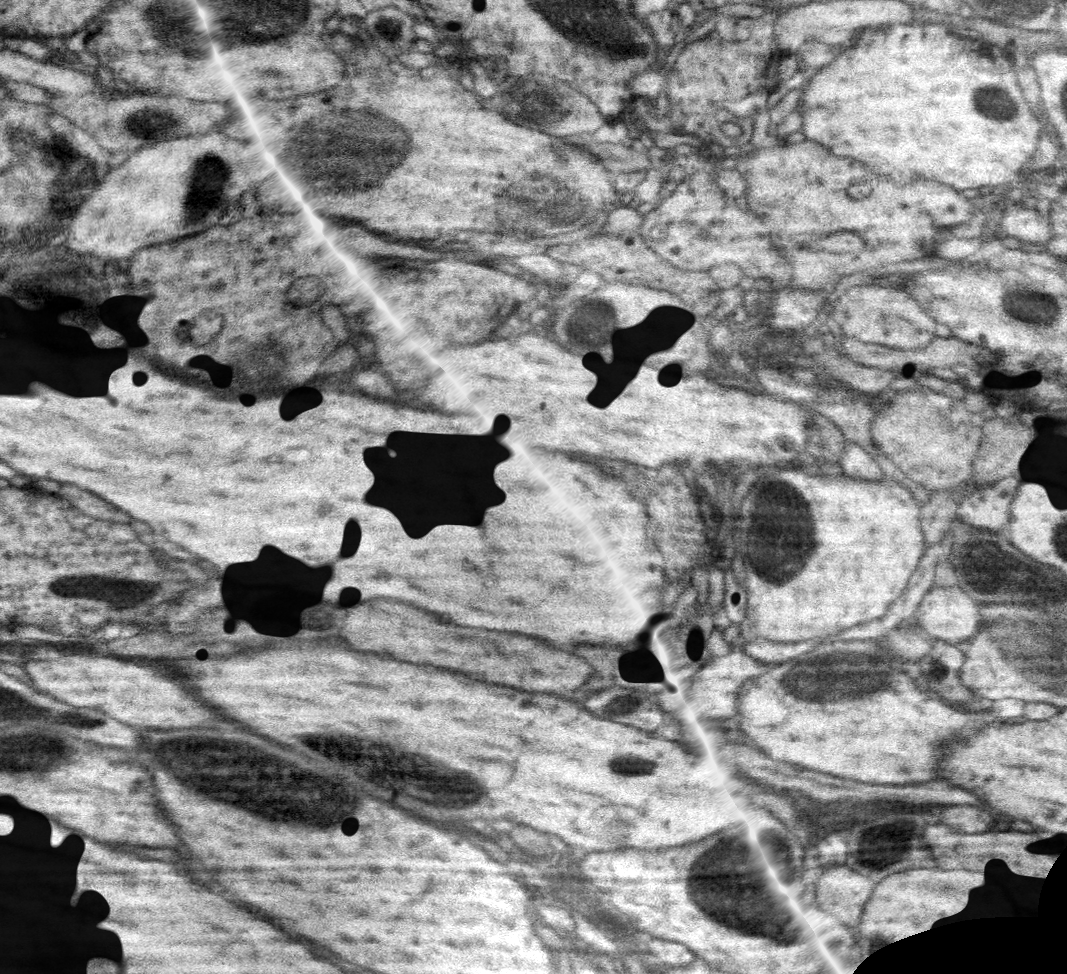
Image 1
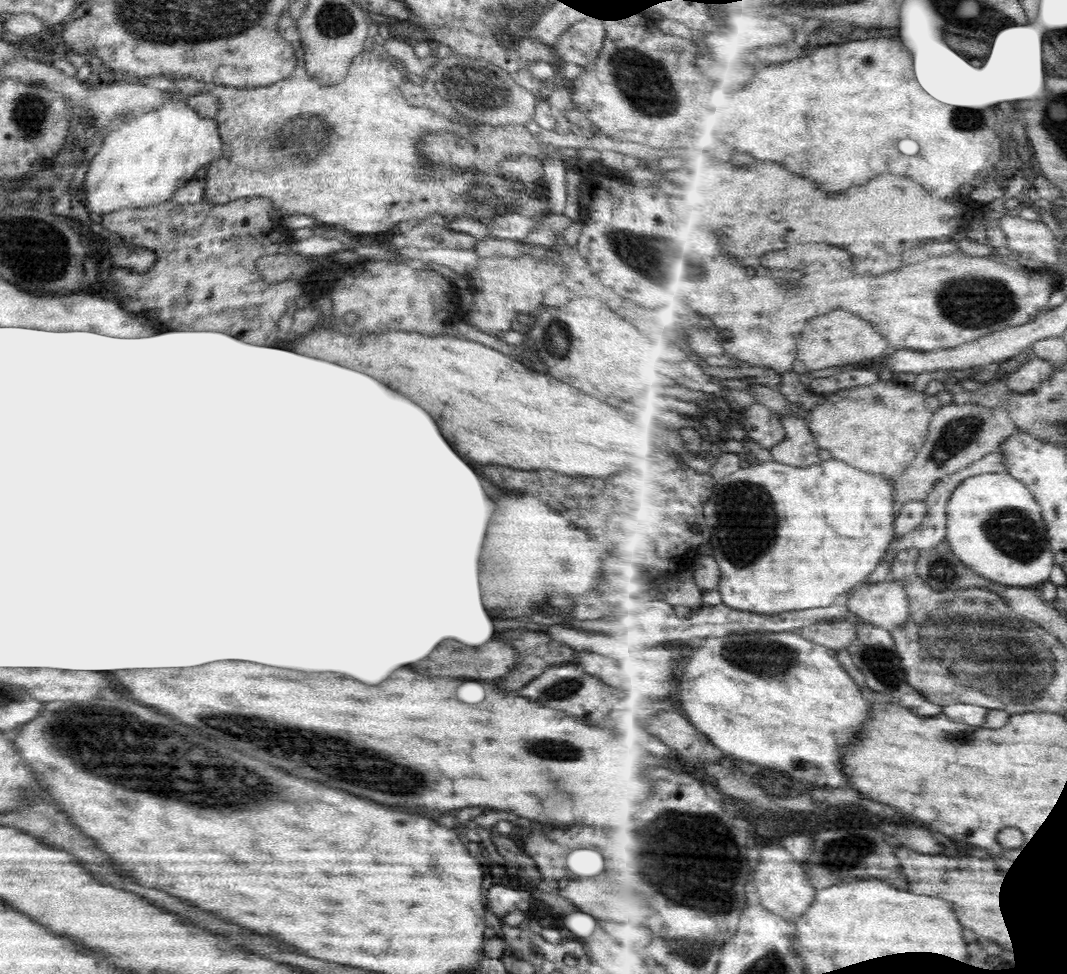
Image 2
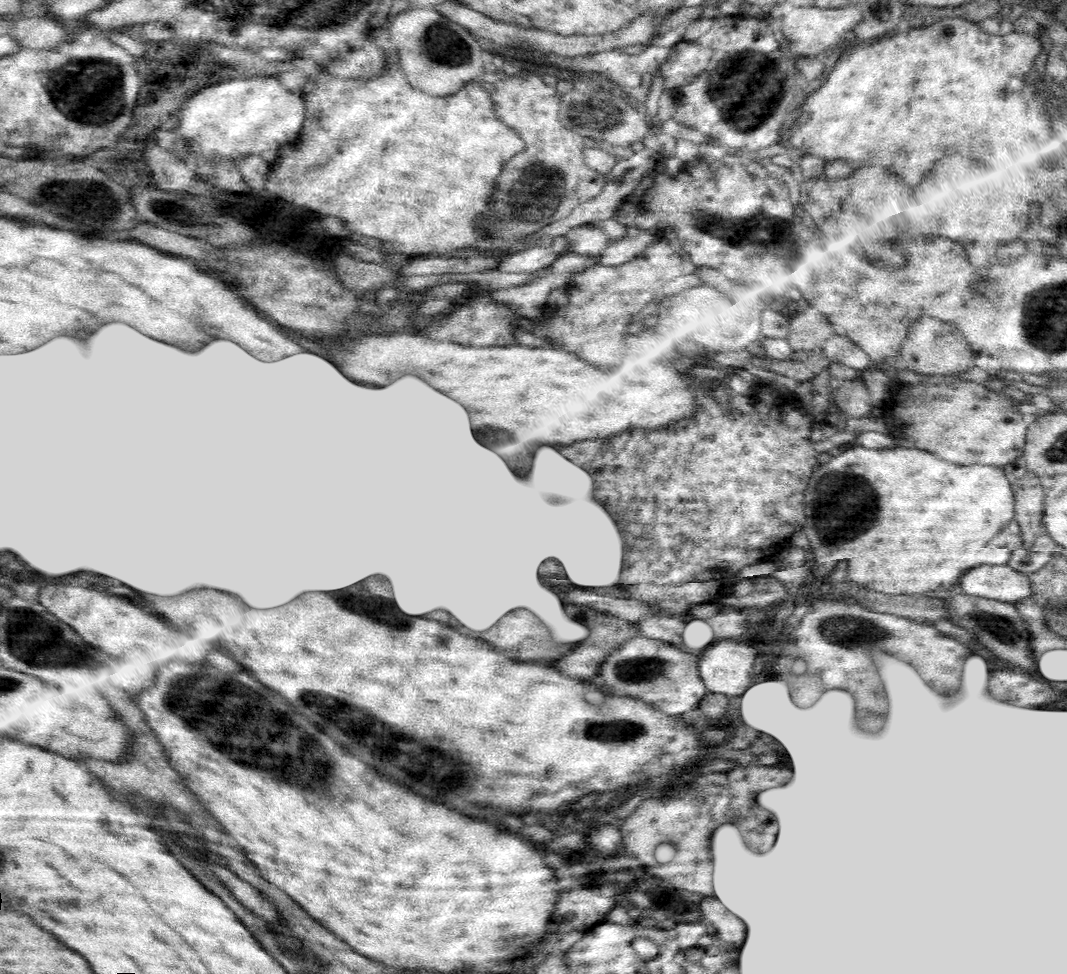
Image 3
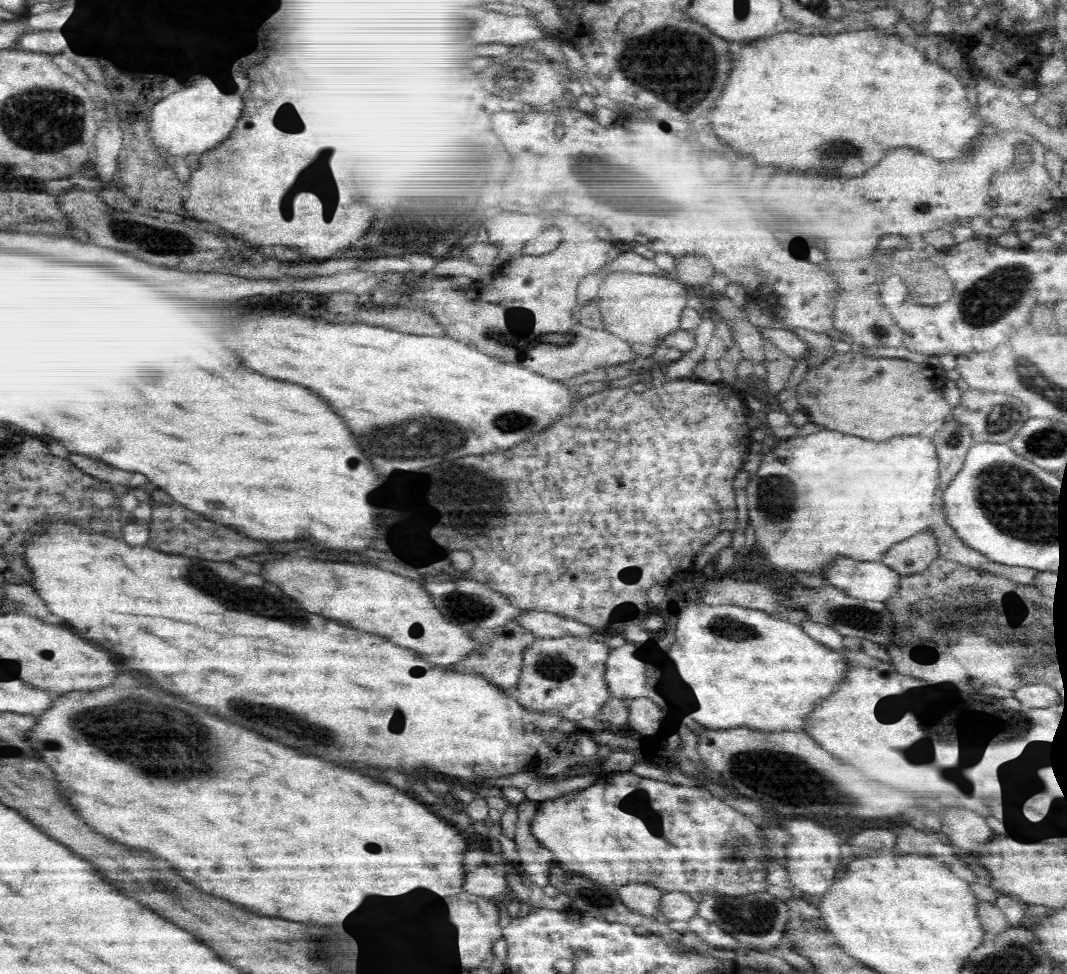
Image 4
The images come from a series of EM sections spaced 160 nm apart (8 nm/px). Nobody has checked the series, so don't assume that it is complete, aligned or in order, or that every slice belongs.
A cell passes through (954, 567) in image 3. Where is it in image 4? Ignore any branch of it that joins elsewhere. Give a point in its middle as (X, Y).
(831, 494)

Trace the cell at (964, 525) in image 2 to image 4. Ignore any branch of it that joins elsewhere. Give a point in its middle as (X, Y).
(1002, 505)

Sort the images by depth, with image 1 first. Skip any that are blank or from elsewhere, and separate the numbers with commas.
1, 2, 3, 4

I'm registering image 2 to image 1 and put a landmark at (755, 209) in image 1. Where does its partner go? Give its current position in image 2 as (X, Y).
(707, 230)

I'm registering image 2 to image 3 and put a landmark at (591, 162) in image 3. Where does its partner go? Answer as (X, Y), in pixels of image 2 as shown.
(473, 126)

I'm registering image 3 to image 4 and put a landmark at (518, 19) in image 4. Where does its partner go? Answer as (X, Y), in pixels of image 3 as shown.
(598, 46)

